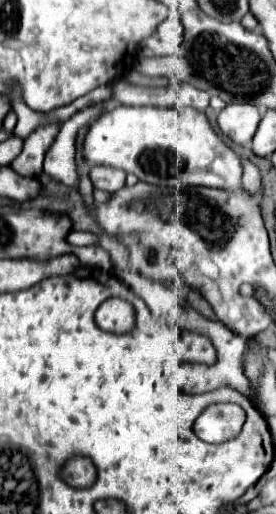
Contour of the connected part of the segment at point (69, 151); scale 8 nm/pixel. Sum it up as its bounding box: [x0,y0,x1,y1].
[43,104,101,186]

